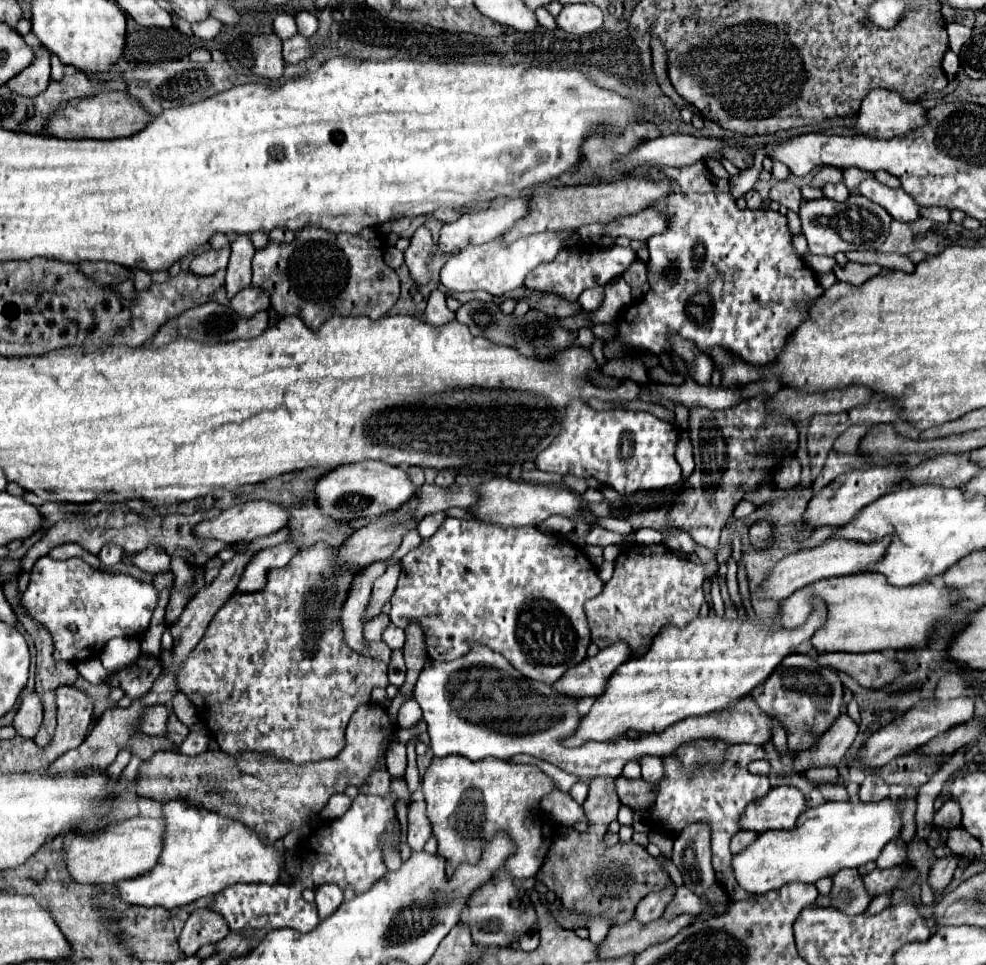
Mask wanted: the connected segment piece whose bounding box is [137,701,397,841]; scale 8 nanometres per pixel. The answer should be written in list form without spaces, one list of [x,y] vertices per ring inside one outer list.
[[[363,703],[361,707],[355,709],[351,715],[351,721],[347,725],[347,743],[345,749],[333,757],[325,759],[319,763],[291,763],[277,759],[275,755],[265,755],[265,753],[253,753],[253,751],[243,751],[239,755],[229,755],[225,751],[205,751],[193,757],[181,755],[177,751],[159,751],[151,759],[143,761],[139,769],[139,783],[137,783],[137,795],[151,797],[155,801],[171,801],[171,799],[189,799],[191,803],[197,803],[209,811],[217,811],[221,815],[231,815],[234,819],[253,827],[261,837],[267,841],[277,841],[279,837],[283,839],[291,831],[307,831],[307,821],[311,815],[321,813],[321,809],[327,805],[331,795],[343,793],[345,787],[361,787],[367,777],[373,773],[375,763],[383,765],[383,749],[387,749],[387,737],[391,729],[391,741],[395,739],[397,727],[391,723],[389,713],[385,711],[383,705],[379,703]]]

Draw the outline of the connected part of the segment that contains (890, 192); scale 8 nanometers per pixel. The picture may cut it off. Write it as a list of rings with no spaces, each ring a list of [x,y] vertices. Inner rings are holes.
[[[871,177],[859,185],[859,193],[865,195],[867,199],[875,201],[877,205],[885,207],[889,211],[889,215],[897,221],[915,221],[921,217],[921,213],[919,213],[921,205],[909,193],[905,193],[901,187],[891,189]]]

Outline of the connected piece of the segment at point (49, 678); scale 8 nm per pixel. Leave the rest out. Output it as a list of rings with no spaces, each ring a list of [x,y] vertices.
[[[17,591],[17,621],[21,621],[23,623],[23,627],[25,627],[25,631],[33,637],[33,641],[35,641],[35,649],[37,649],[37,677],[35,677],[35,689],[37,689],[37,693],[41,695],[41,699],[43,699],[43,709],[45,709],[45,719],[43,719],[43,725],[39,727],[39,731],[37,731],[37,735],[35,735],[35,743],[39,743],[39,747],[45,747],[49,741],[51,741],[51,735],[53,735],[53,715],[55,715],[55,691],[61,687],[61,685],[75,685],[75,681],[77,681],[77,669],[71,665],[71,663],[63,663],[63,661],[55,661],[53,659],[53,649],[55,649],[55,643],[53,643],[53,637],[51,637],[51,633],[39,623],[39,621],[35,621],[27,611],[25,611],[25,607],[23,607],[23,603],[21,603],[21,593]]]

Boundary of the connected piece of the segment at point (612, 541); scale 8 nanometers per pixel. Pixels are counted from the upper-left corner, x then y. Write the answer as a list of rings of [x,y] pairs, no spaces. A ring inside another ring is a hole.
[[[595,525],[587,539],[585,539],[587,545],[597,545],[597,547],[607,547],[607,545],[621,545],[623,543],[623,535],[621,533],[615,533],[615,531],[609,531],[609,529],[603,529],[599,525]]]

